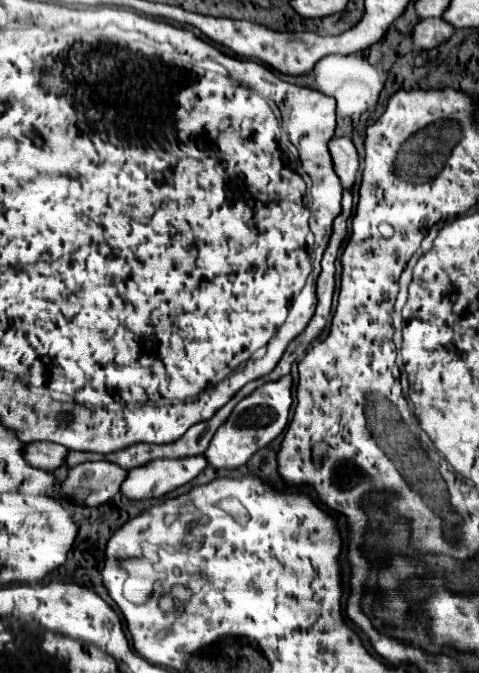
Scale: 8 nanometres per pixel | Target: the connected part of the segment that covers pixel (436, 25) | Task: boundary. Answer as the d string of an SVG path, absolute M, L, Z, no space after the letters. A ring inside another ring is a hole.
M426 18L414 28L412 38L414 38L416 48L430 50L430 48L436 48L448 42L454 32L456 28L450 22L446 22L444 18Z

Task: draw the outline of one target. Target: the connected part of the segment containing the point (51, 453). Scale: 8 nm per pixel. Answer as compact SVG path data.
M32 442L32 444L26 444L24 452L32 466L54 472L56 468L60 468L66 462L66 456L70 450L66 446L60 446L54 442Z

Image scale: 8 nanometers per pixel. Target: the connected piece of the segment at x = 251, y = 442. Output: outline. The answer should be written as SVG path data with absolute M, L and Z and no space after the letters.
M282 376L276 382L264 384L260 390L252 392L236 404L230 418L218 428L208 450L204 452L210 466L214 468L238 468L260 448L268 446L288 424L288 414L292 406L292 376Z

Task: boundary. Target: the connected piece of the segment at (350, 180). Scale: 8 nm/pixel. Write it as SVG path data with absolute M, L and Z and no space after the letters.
M334 136L330 142L330 154L332 154L332 162L334 162L334 170L342 180L342 186L348 188L354 184L356 180L356 172L360 166L358 160L358 150L354 146L354 142L346 136Z

